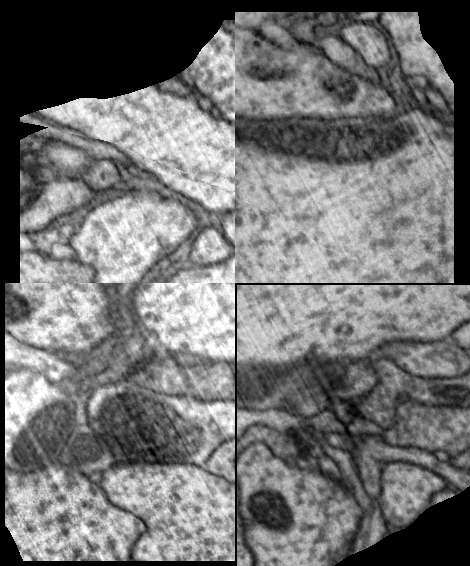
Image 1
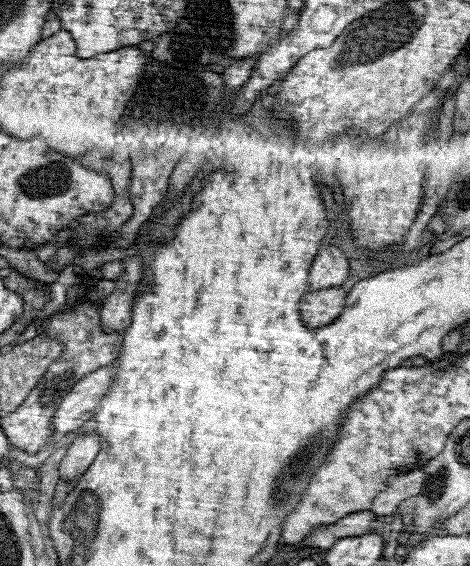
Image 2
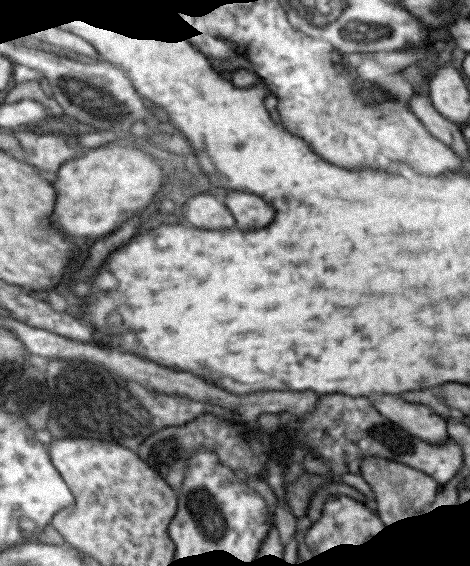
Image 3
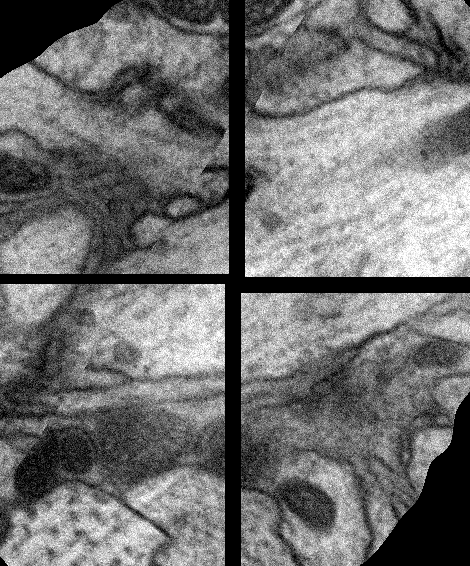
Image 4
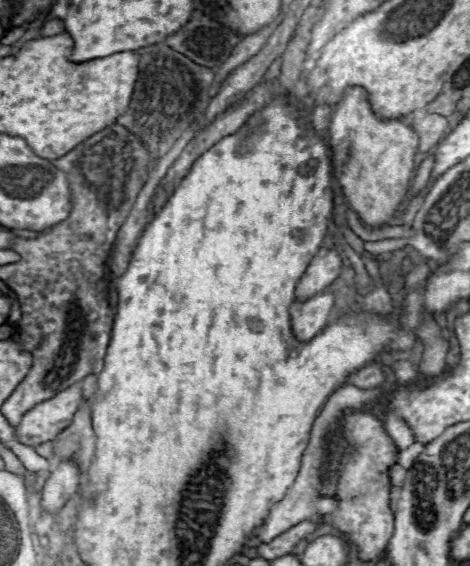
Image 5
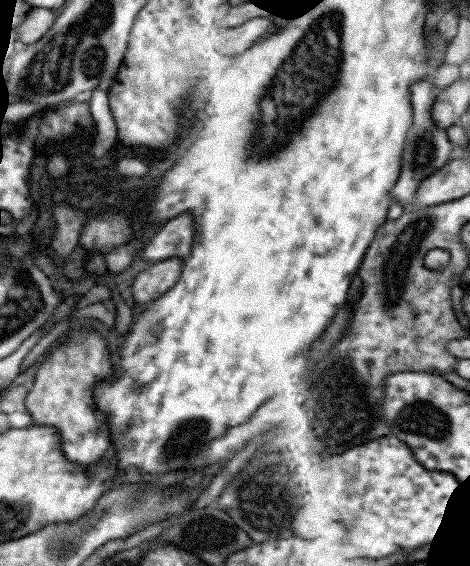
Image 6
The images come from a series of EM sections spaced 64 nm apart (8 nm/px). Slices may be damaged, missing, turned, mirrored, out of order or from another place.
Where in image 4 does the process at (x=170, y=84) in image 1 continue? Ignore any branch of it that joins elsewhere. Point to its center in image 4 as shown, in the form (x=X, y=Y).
(x=135, y=95)

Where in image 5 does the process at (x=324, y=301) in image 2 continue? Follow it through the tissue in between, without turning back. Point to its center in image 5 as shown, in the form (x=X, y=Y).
(x=308, y=319)

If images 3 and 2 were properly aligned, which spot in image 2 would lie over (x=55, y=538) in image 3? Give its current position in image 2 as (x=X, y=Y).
(x=46, y=28)

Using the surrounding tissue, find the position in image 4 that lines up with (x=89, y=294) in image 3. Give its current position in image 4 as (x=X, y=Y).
(x=76, y=364)

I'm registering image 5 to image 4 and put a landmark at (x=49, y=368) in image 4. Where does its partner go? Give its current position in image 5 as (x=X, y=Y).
(x=292, y=110)

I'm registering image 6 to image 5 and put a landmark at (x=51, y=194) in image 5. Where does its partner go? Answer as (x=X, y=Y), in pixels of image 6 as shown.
(x=395, y=400)

